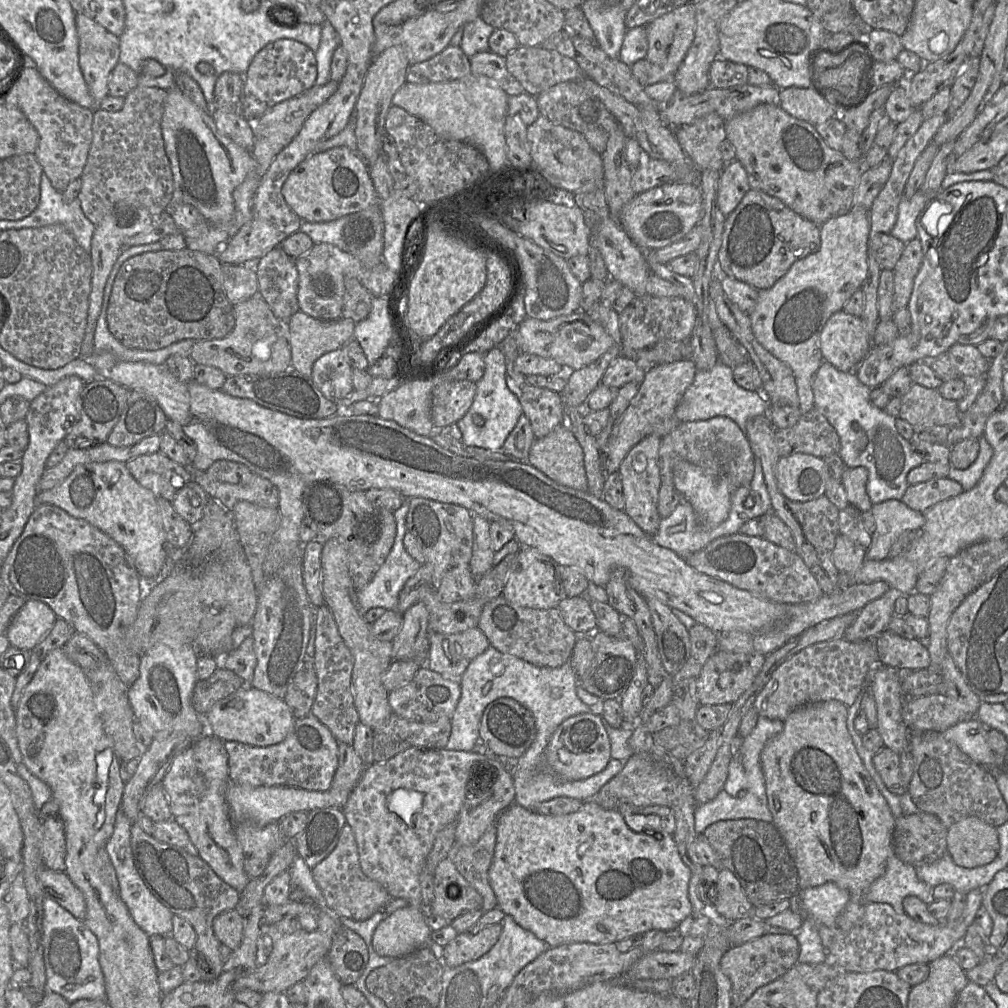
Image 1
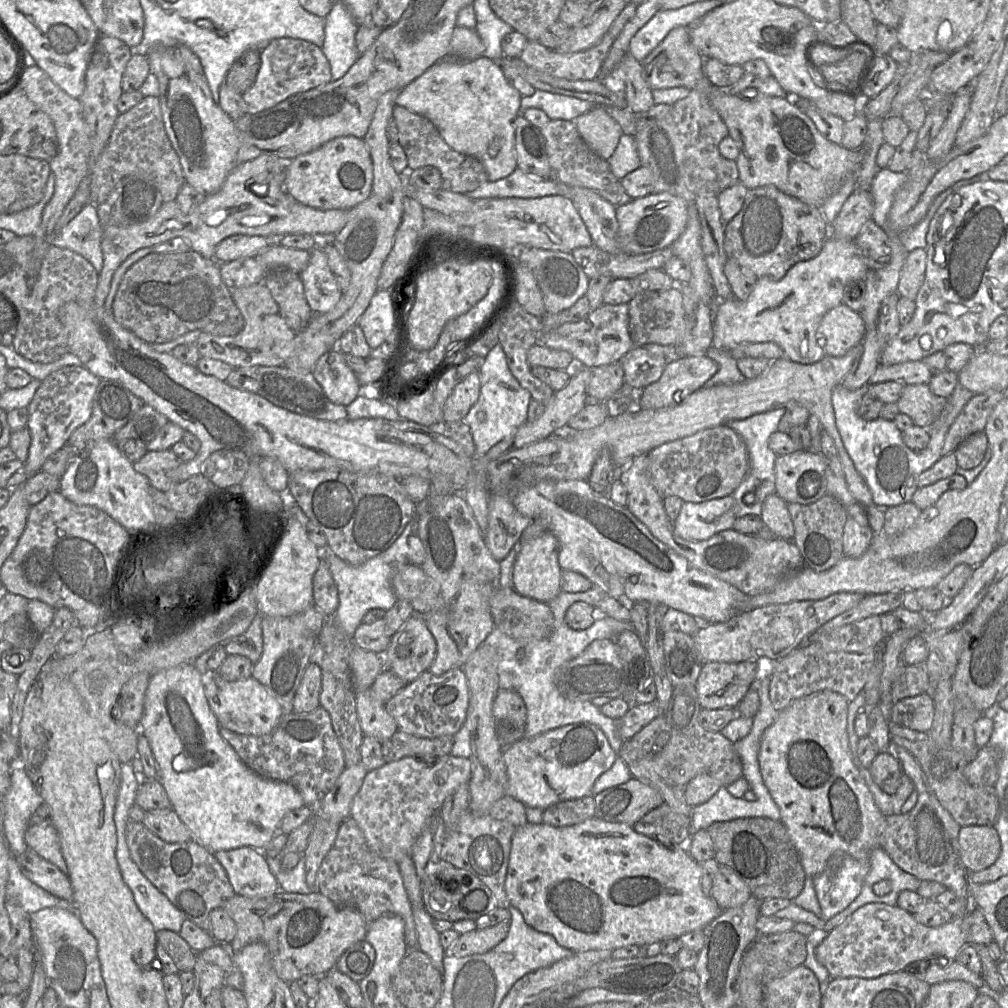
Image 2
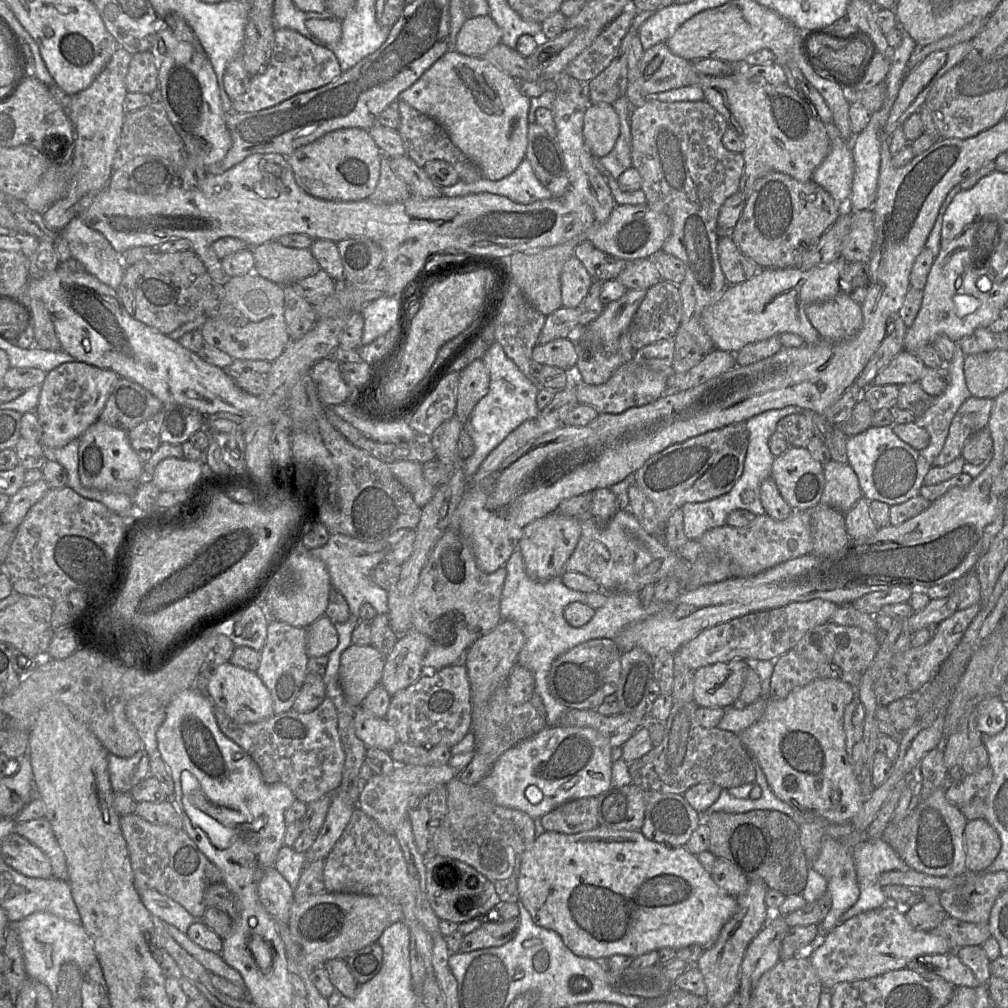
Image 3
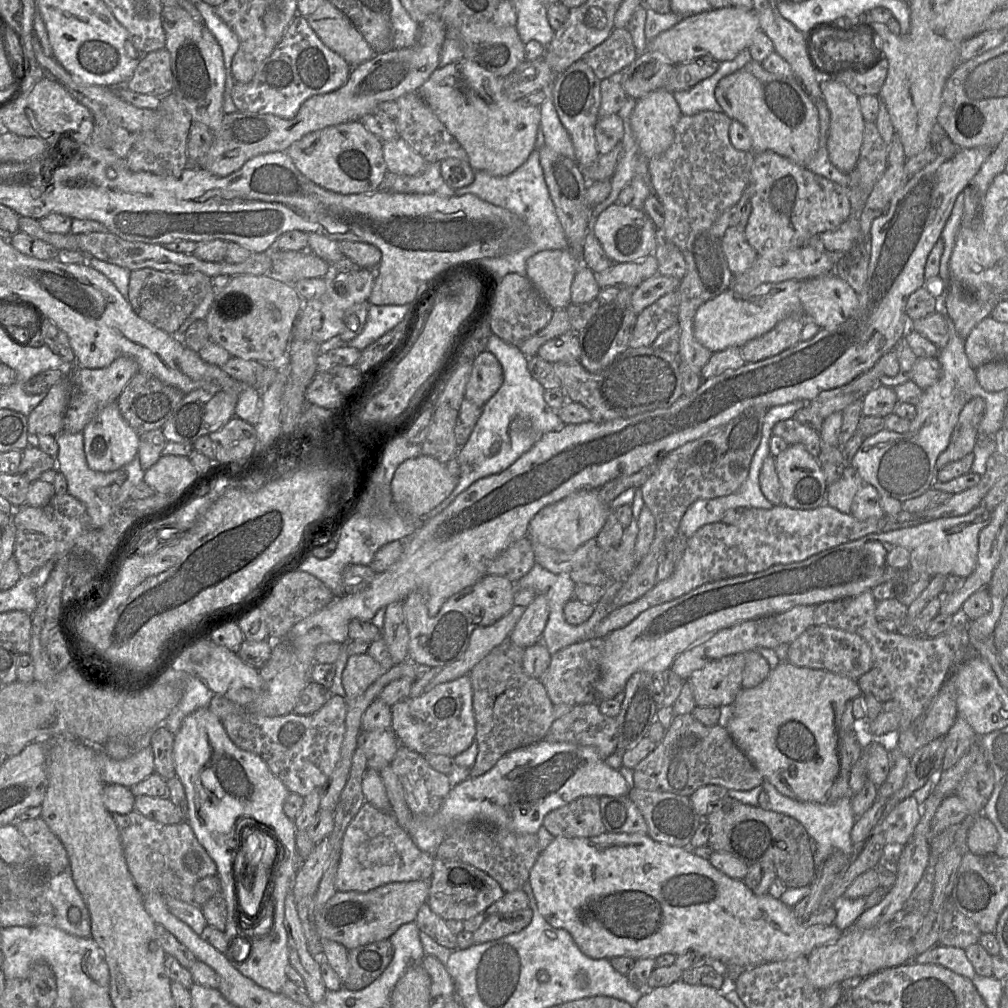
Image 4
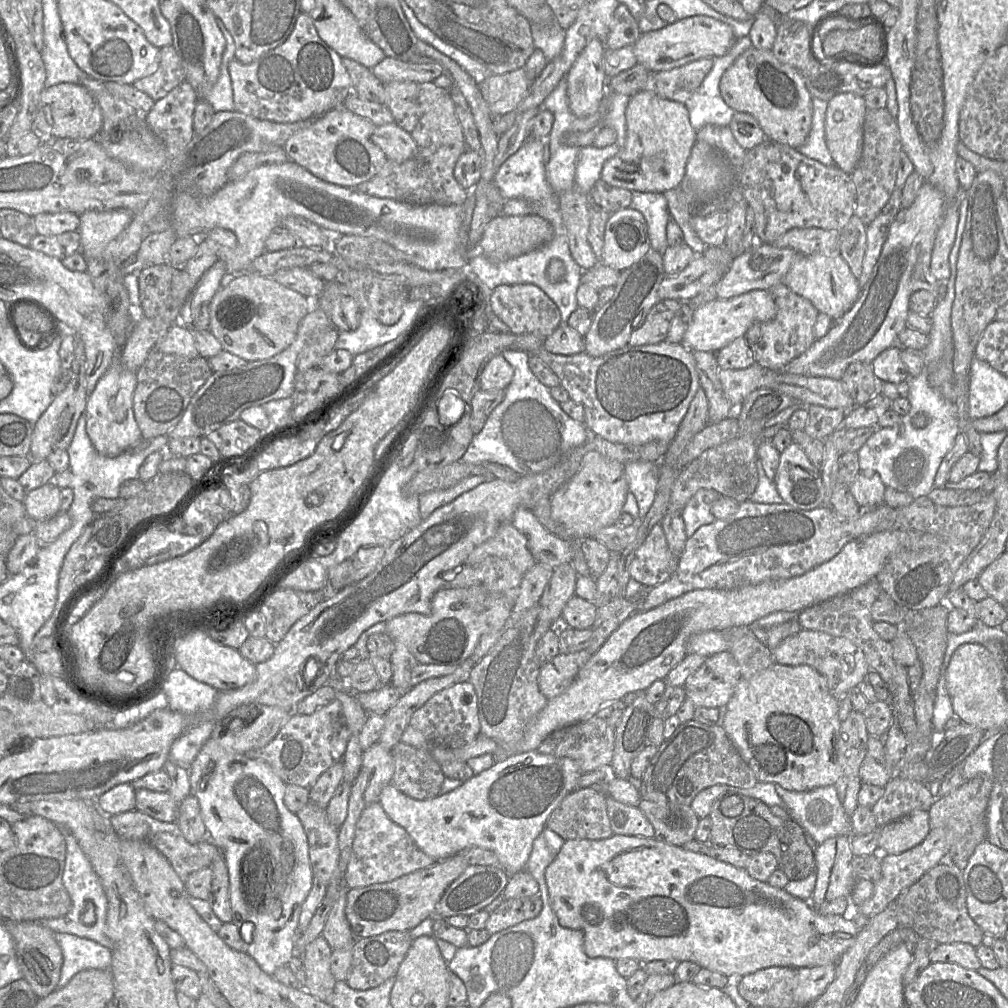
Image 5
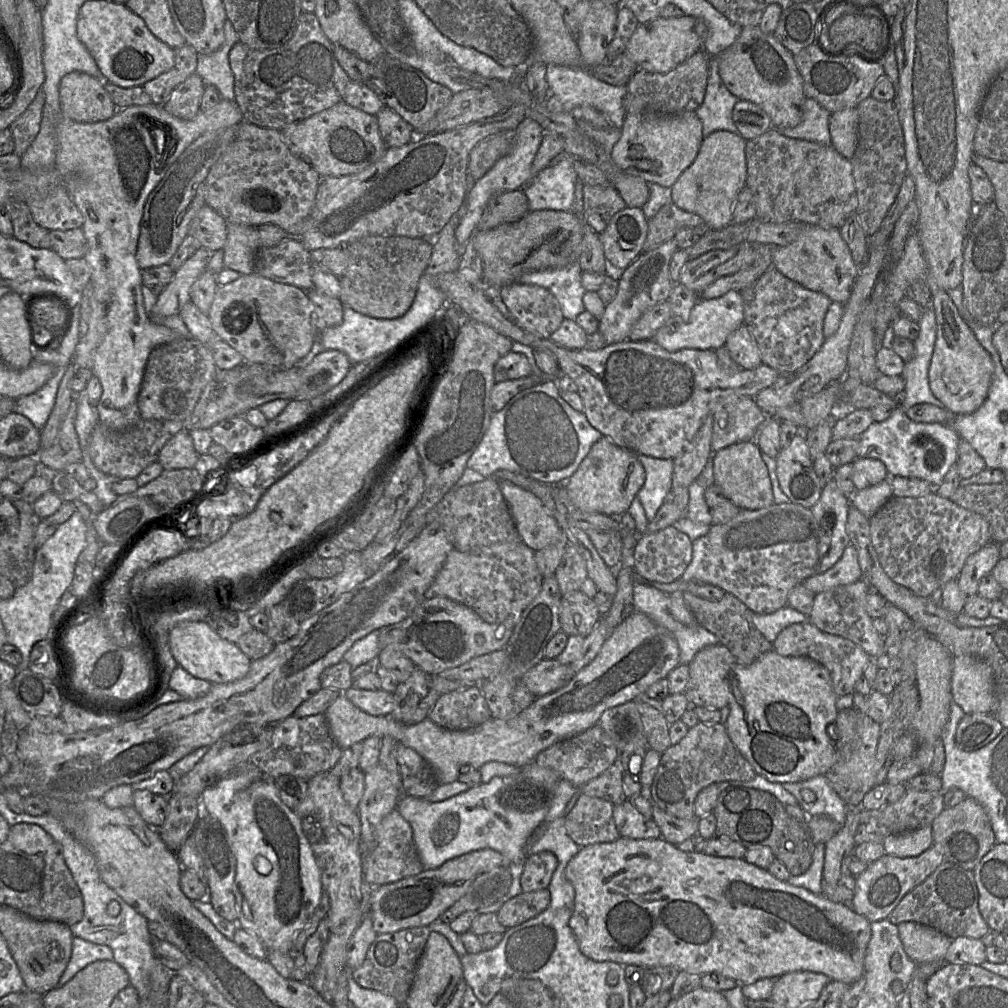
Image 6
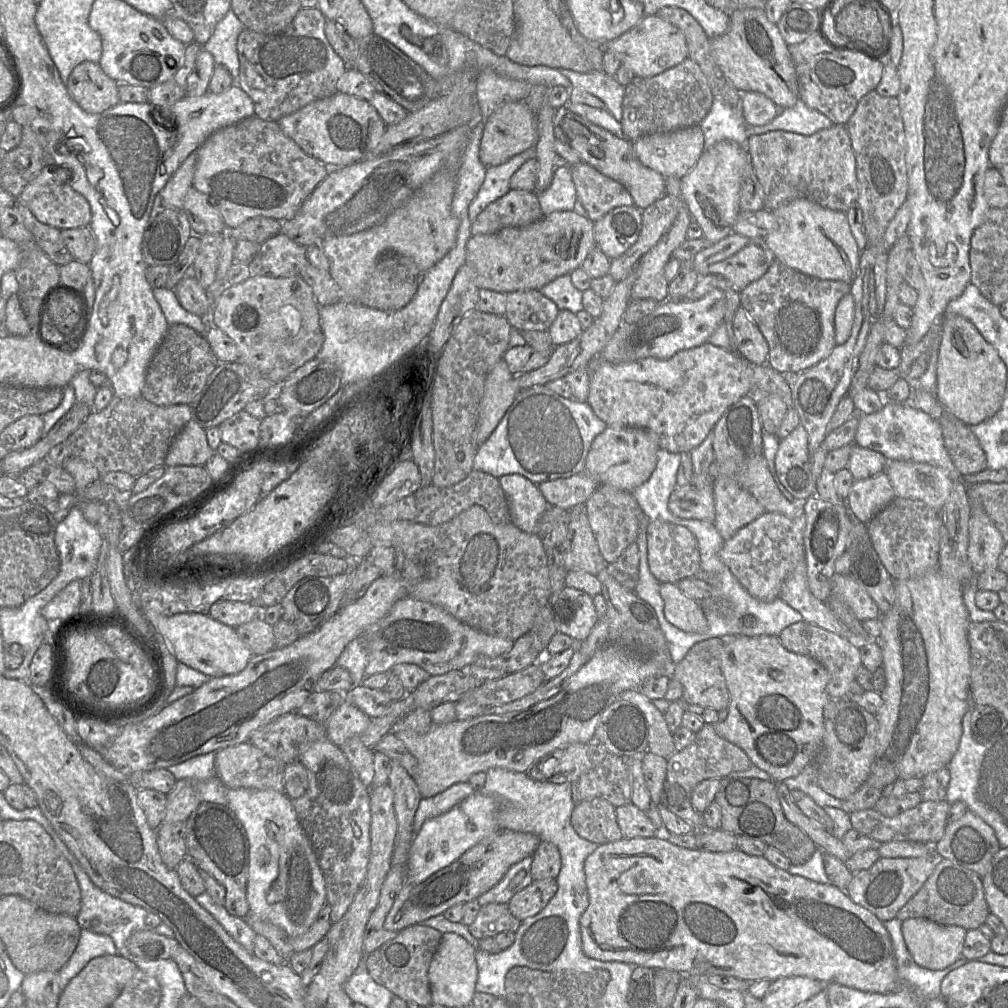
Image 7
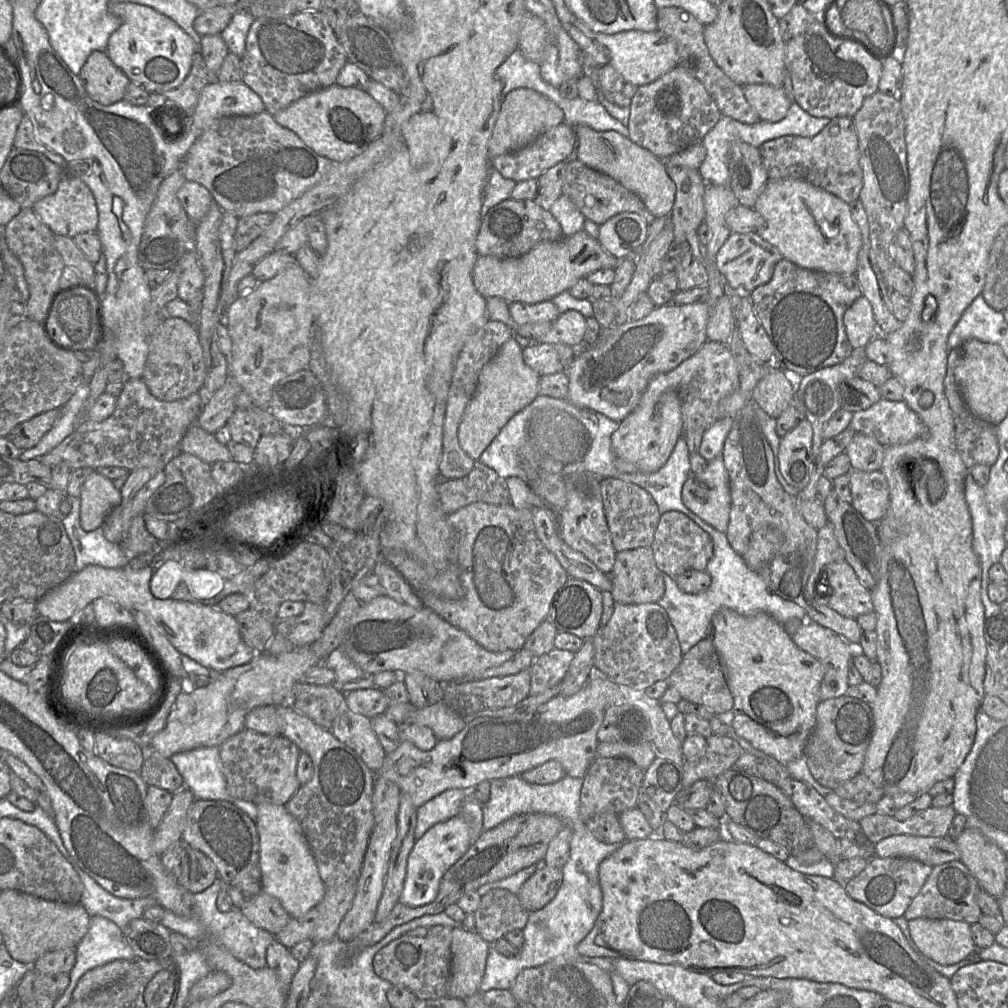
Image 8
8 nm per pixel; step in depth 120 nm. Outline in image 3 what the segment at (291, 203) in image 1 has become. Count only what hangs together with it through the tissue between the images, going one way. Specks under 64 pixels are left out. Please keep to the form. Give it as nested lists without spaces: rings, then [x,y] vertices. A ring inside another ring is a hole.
[[[360,128],[338,129],[304,145],[286,157],[296,184],[307,194],[322,200],[353,202],[368,199],[373,193],[380,175],[382,152],[369,135]]]

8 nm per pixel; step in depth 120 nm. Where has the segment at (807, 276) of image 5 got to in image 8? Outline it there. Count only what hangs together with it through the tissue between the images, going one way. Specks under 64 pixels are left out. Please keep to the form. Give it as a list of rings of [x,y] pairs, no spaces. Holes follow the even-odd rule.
[[[802,179],[768,180],[753,209],[763,220],[756,233],[776,247],[784,259],[810,270],[856,273],[861,232],[852,218],[850,204],[842,199]]]

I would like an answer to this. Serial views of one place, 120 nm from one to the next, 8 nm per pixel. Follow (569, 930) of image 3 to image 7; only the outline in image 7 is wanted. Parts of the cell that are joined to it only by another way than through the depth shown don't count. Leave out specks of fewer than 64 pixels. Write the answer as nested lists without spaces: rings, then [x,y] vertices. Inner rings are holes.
[[[659,832],[654,837],[623,837],[601,844],[584,862],[584,872],[589,895],[589,905],[579,920],[582,950],[590,958],[600,961],[619,961],[632,966],[653,970],[665,969],[682,975],[725,975],[748,982],[774,981],[785,977],[808,977],[824,985],[837,983],[864,992],[888,993],[898,987],[897,963],[891,937],[873,913],[854,903],[848,894],[831,883],[821,884],[798,875],[792,875],[770,863],[764,856],[748,855],[738,848],[729,852],[710,852],[687,849],[672,844]]]

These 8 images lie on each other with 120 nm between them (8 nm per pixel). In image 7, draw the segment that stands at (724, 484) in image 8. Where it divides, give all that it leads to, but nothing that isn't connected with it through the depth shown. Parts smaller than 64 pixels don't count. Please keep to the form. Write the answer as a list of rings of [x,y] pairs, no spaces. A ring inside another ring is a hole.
[[[692,484],[675,487],[668,501],[669,511],[678,518],[714,522],[713,487],[698,490]]]

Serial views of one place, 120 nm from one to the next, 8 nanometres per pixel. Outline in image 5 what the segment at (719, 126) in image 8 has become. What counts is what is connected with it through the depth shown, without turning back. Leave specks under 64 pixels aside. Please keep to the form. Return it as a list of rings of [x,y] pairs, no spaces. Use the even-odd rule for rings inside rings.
[[[747,35],[737,39],[727,54],[714,58],[710,72],[684,103],[689,112],[689,121],[696,131],[707,124],[729,126],[735,111],[721,97],[720,79],[734,61],[751,47],[752,43]]]

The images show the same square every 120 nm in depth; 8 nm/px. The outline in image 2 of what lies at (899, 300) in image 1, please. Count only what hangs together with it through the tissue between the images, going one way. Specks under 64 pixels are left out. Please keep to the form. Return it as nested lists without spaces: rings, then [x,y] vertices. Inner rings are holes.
[[[916,248],[906,257],[900,272],[897,293],[900,297],[914,300],[925,279],[926,249]]]

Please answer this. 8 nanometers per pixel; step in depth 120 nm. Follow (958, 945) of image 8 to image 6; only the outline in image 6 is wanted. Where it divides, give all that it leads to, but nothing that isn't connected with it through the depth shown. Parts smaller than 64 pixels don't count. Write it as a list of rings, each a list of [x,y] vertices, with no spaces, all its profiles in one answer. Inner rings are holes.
[[[913,921],[898,924],[907,955],[919,964],[943,960],[952,938],[938,930]]]

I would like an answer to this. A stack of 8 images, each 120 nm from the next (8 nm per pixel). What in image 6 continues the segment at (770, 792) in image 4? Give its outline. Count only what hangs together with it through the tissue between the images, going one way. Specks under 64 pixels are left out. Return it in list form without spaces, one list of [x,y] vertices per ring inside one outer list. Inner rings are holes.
[[[825,775],[814,776],[800,782],[781,784],[786,791],[796,798],[798,804],[808,816],[826,814],[841,826],[845,823],[847,804],[831,787]],[[803,789],[809,789],[814,792],[816,795],[815,801],[806,802],[801,795],[801,790]]]

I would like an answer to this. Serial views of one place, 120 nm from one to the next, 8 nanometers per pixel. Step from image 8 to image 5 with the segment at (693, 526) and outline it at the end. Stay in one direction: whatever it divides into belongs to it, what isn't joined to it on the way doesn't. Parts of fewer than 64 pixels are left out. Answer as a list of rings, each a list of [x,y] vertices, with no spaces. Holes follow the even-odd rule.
[[[655,524],[637,549],[630,565],[630,577],[653,588],[666,581],[675,572],[679,557],[668,547],[661,524]]]

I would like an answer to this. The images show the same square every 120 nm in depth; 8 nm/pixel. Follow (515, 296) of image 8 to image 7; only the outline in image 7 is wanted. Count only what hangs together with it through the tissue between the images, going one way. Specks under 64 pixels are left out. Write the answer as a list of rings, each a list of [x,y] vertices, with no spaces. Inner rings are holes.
[[[555,211],[522,227],[504,228],[494,234],[472,235],[466,244],[466,263],[475,271],[479,289],[504,293],[541,290],[543,286],[582,266],[596,246],[593,222],[573,211]]]

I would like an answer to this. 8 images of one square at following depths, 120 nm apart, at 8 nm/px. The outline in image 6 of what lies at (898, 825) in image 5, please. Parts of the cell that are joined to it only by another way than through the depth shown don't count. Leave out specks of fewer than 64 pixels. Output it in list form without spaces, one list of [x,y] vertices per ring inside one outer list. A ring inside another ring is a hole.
[[[932,827],[892,834],[884,838],[882,845],[885,853],[900,858],[916,857],[933,846]]]

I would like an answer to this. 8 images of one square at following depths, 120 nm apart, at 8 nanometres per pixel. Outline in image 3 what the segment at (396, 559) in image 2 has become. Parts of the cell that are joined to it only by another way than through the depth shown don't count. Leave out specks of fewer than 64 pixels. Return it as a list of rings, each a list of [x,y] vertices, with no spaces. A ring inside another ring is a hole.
[[[400,529],[389,537],[378,542],[363,542],[344,534],[332,534],[326,545],[312,549],[311,554],[324,562],[328,570],[331,585],[339,591],[345,598],[350,611],[349,619],[344,623],[336,623],[335,628],[338,633],[339,643],[337,647],[329,653],[329,662],[326,673],[323,676],[325,684],[331,679],[338,677],[340,660],[343,652],[352,645],[352,633],[359,624],[359,611],[363,604],[371,604],[378,615],[388,612],[388,592],[376,585],[371,579],[373,569],[383,562],[385,554],[397,544],[407,533],[408,529]]]

